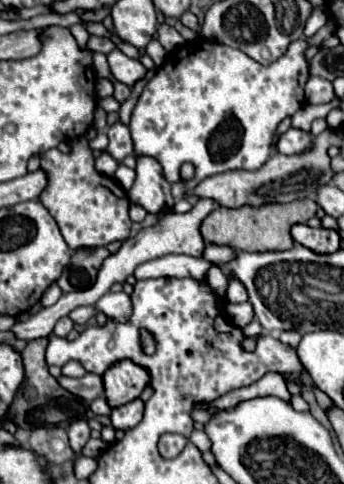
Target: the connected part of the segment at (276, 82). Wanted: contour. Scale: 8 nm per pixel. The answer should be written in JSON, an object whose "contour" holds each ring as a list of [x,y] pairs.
{"contour":[[[193,40],[183,48],[167,56],[167,62],[157,70],[157,74],[147,80],[135,108],[131,114],[131,140],[135,156],[151,156],[161,168],[169,184],[181,182],[181,166],[185,162],[195,166],[195,176],[185,182],[187,188],[195,188],[201,180],[227,172],[227,170],[257,170],[273,154],[273,138],[279,122],[293,116],[303,104],[303,88],[309,78],[309,66],[303,56],[307,48],[305,40],[295,40],[289,44],[287,52],[263,66],[243,54],[237,48],[225,44],[213,44],[209,40]]]}

